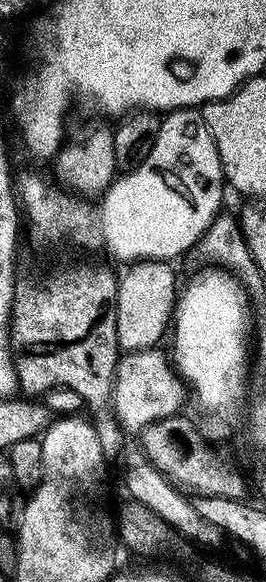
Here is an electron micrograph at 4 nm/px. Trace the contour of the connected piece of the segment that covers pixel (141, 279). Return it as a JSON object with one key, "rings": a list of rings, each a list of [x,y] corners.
{"rings":[[[142,259],[131,264],[116,285],[115,331],[119,347],[123,352],[144,351],[156,347],[162,335],[167,334],[174,314],[174,304],[178,294],[178,282],[172,272],[173,264],[163,259]]]}

